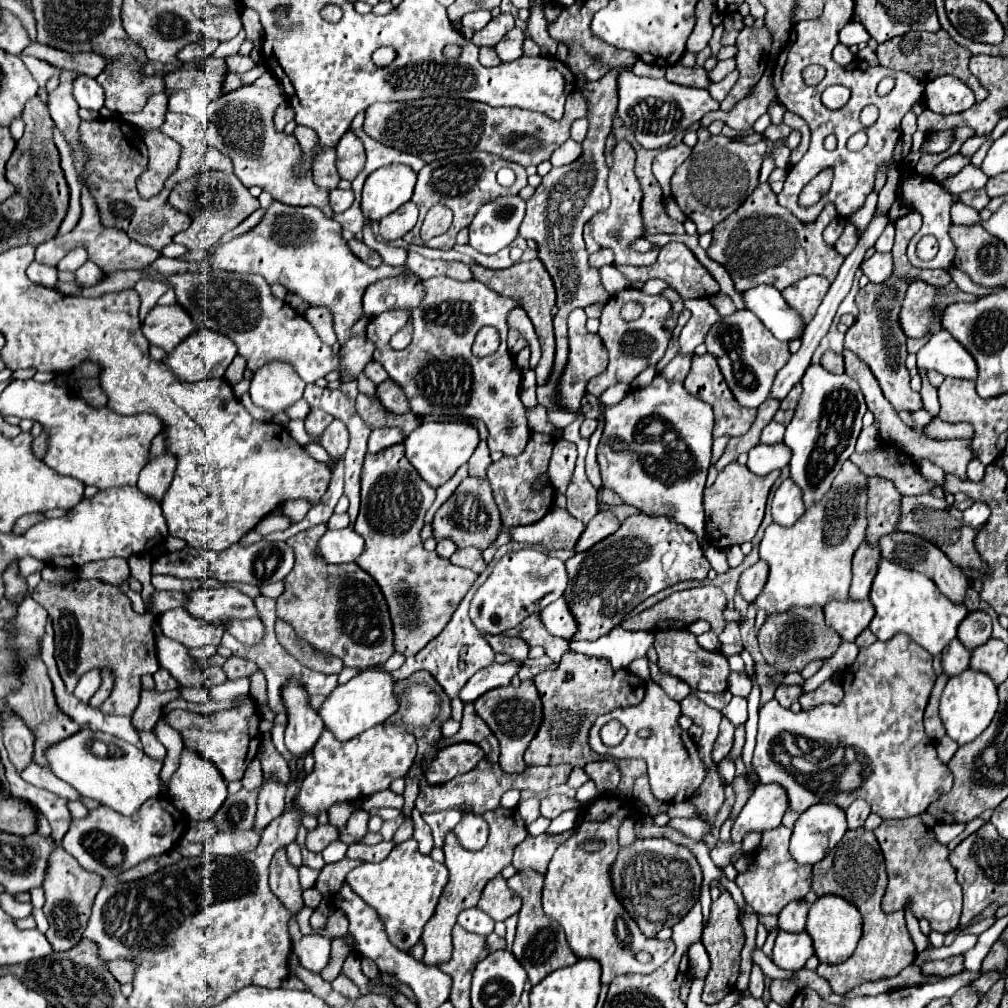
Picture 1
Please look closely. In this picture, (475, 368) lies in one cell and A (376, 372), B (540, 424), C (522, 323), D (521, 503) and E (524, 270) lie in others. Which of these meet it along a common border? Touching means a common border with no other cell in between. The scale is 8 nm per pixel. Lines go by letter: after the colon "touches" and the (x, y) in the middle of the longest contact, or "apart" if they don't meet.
A: touches (381, 365)
B: touches (527, 422)
C: touches (509, 314)
D: touches (522, 451)
E: touches (499, 293)

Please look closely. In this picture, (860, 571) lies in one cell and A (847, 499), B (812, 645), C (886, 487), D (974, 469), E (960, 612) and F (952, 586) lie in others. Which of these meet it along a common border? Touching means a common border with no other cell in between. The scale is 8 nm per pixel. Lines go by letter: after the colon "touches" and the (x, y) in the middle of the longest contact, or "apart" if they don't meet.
A: touches (851, 569)
B: apart
C: touches (871, 543)
D: apart
E: touches (873, 578)
F: touches (880, 551)

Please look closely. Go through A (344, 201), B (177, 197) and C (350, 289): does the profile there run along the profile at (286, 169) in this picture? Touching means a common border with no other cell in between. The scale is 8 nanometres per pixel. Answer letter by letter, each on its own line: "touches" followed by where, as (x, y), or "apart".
A: touches (329, 202)
B: touches (240, 181)
C: touches (303, 206)

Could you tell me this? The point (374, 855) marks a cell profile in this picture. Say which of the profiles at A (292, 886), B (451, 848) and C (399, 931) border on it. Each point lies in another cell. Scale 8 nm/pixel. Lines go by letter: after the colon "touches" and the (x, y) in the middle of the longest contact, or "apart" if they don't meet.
A: apart
B: apart
C: touches (380, 861)

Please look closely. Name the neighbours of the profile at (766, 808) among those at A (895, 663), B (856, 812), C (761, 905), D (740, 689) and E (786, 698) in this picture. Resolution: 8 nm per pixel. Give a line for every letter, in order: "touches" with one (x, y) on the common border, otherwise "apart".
A: touches (780, 786)
B: apart
C: touches (771, 828)
D: apart
E: apart

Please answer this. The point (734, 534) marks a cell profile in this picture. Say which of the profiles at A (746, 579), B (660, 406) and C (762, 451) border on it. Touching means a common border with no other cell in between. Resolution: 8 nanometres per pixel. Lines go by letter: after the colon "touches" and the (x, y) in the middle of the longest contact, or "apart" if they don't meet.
A: apart
B: touches (704, 515)
C: touches (759, 475)

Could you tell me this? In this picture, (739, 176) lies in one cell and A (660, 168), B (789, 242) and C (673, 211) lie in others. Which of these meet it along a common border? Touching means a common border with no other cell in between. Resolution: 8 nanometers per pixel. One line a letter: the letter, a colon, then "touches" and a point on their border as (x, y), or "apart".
A: touches (675, 170)
B: touches (737, 208)
C: touches (679, 207)

